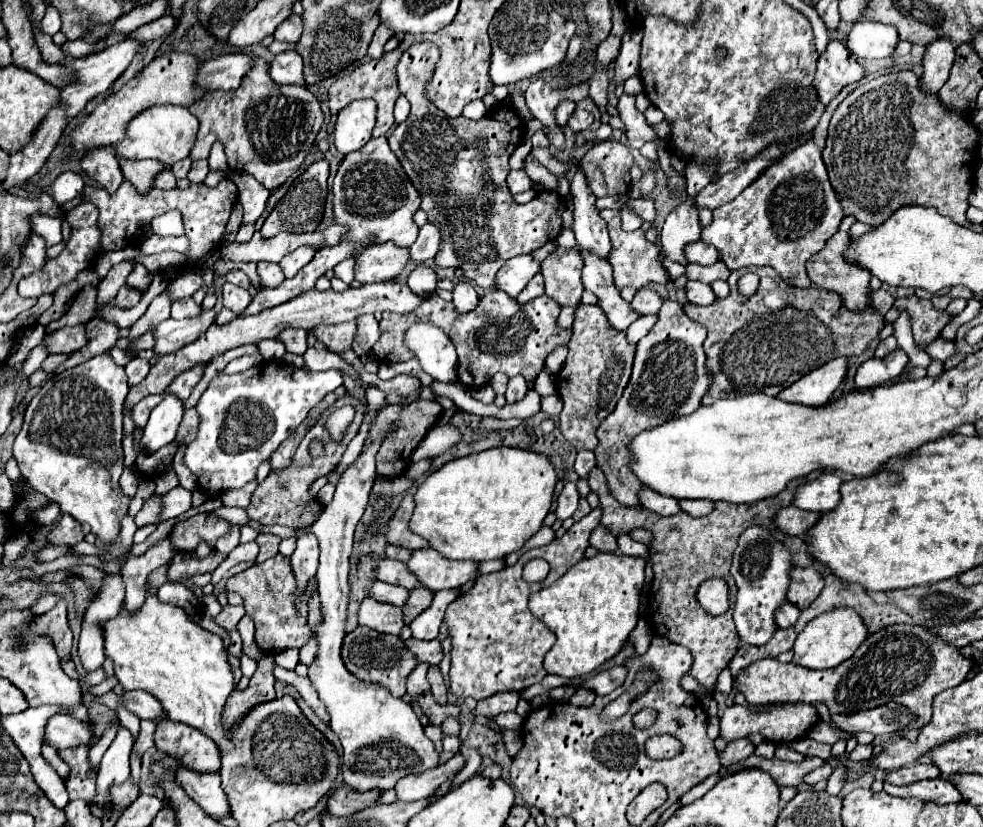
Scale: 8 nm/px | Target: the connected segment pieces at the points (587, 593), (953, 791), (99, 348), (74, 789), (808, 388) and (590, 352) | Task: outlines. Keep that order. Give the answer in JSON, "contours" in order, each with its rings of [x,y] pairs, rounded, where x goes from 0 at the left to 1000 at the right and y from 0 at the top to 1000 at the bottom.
{"contours":[[[[608,669],[606,674],[596,674],[578,688],[566,705],[549,712],[539,719],[537,734],[543,746],[547,746],[564,768],[566,778],[553,794],[553,807],[557,814],[566,814],[572,819],[594,819],[614,804],[619,797],[631,790],[641,765],[649,753],[651,736],[651,715],[655,712],[655,686],[657,678],[653,674],[629,671],[629,669]]],[[[942,942],[942,944],[922,949],[922,952],[899,947],[899,956],[905,961],[914,961],[914,964],[938,964],[940,969],[948,969],[954,973],[977,971],[981,966],[975,952],[962,942]]],[[[96,383],[96,386],[90,391],[90,405],[92,405],[90,417],[87,417],[81,427],[75,427],[65,441],[61,441],[61,444],[55,449],[55,453],[57,453],[57,451],[63,451],[65,446],[75,444],[75,441],[79,441],[79,439],[83,439],[83,437],[87,437],[87,434],[92,434],[92,432],[102,429],[102,427],[110,424],[112,420],[116,420],[116,415],[118,415],[118,410],[120,410],[120,405],[122,405],[122,395],[120,395],[118,391],[114,391],[114,388],[106,388],[104,383]]],[[[94,891],[90,901],[59,908],[61,918],[71,927],[71,935],[67,940],[67,954],[69,954],[71,969],[85,966],[87,971],[94,971],[98,964],[100,927],[94,930],[92,918],[90,918],[90,911],[96,898],[98,898],[98,891]]],[[[852,432],[848,437],[842,437],[840,441],[828,446],[824,453],[812,458],[804,470],[800,470],[793,482],[802,487],[816,487],[824,492],[834,492],[844,485],[852,466],[857,463],[859,453],[863,449],[863,434]]],[[[588,369],[584,378],[582,406],[578,415],[578,434],[566,453],[566,473],[574,487],[570,499],[570,521],[586,543],[604,545],[608,538],[606,519],[623,499],[643,451],[645,417],[639,417],[635,403],[625,403],[612,383],[608,369]]]]}

